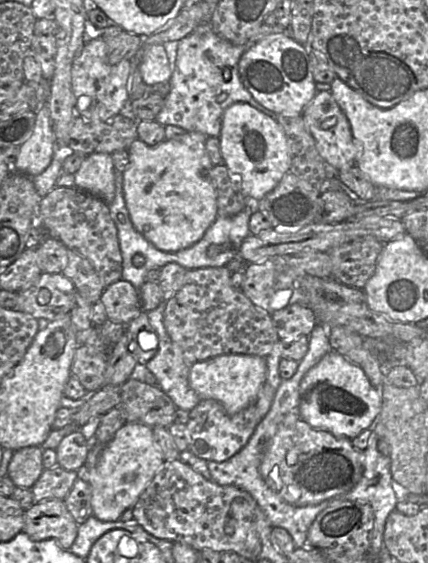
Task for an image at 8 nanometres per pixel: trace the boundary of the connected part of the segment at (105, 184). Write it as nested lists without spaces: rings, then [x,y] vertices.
[[[92,153],[86,155],[79,170],[74,173],[75,187],[100,198],[107,205],[115,197],[115,168],[112,155]]]

